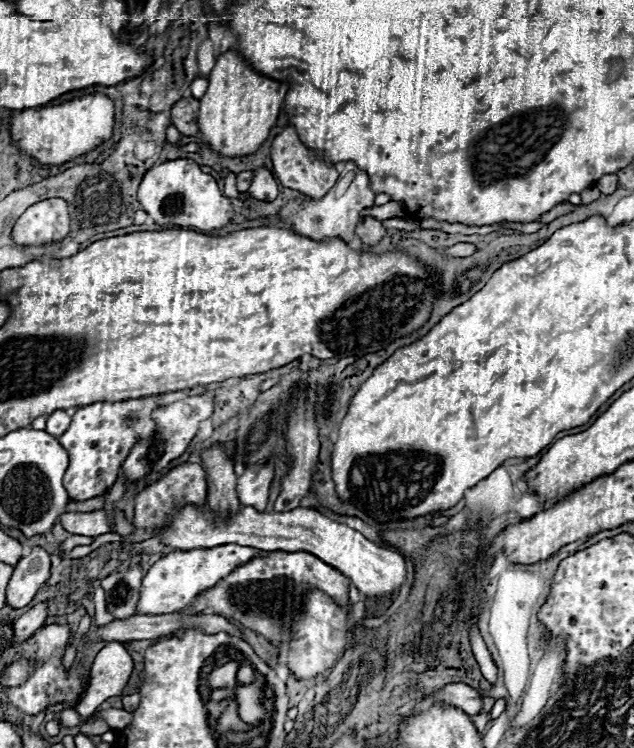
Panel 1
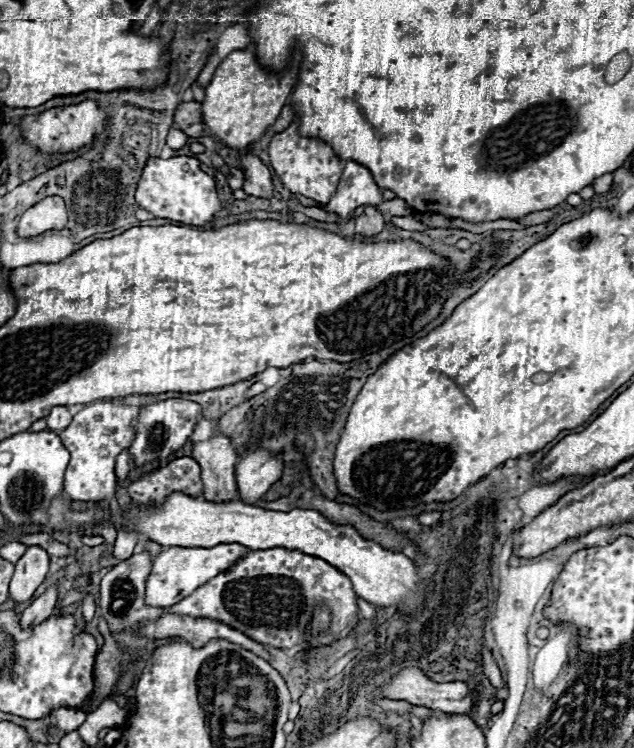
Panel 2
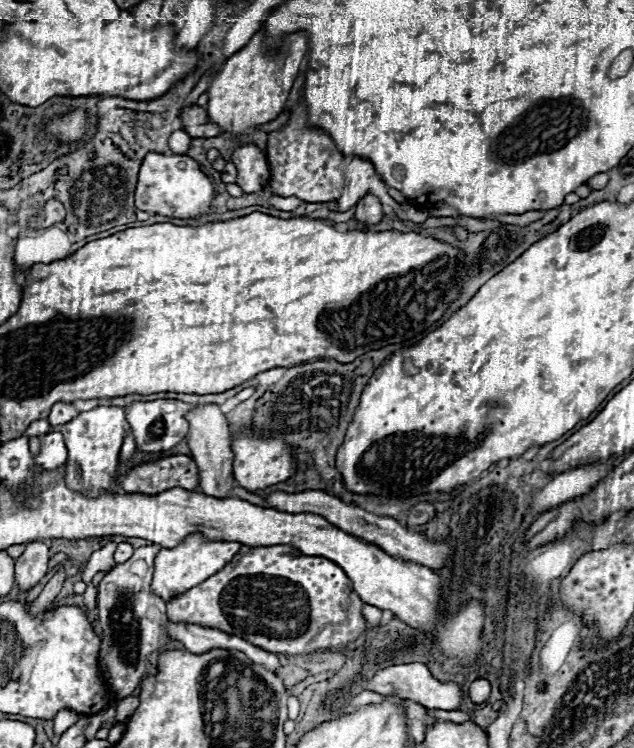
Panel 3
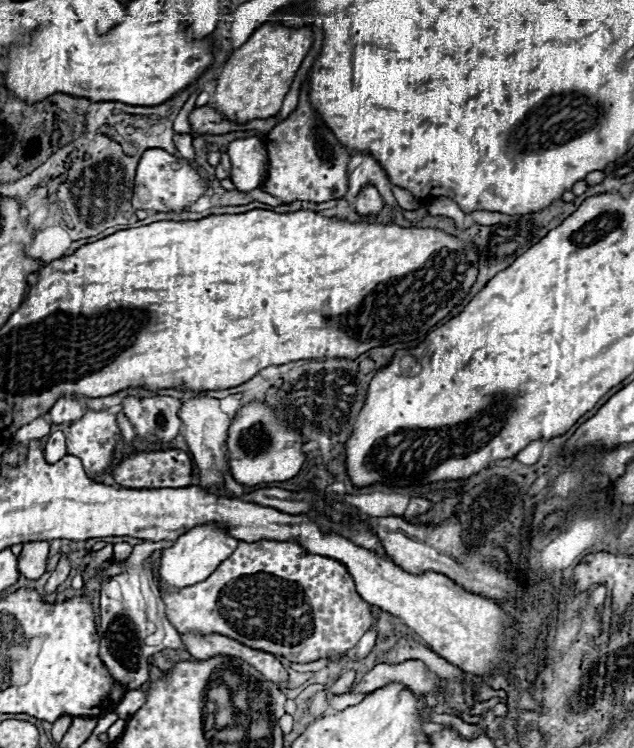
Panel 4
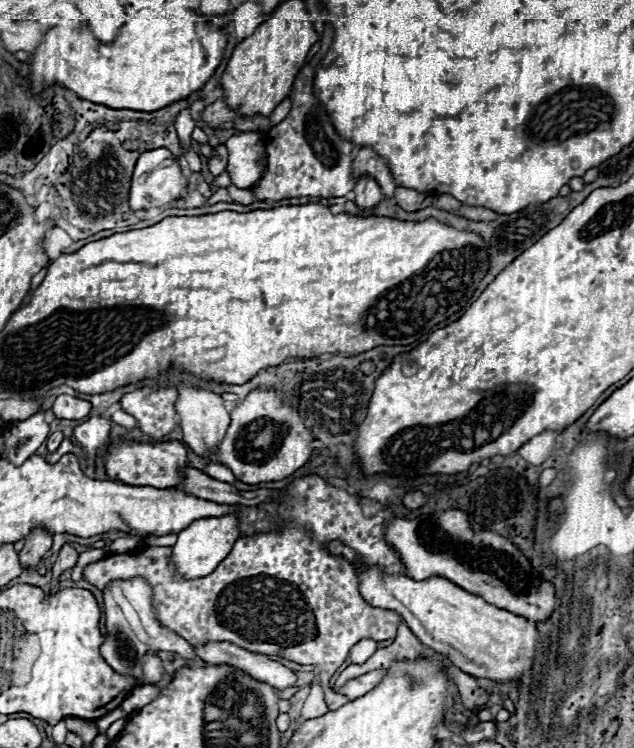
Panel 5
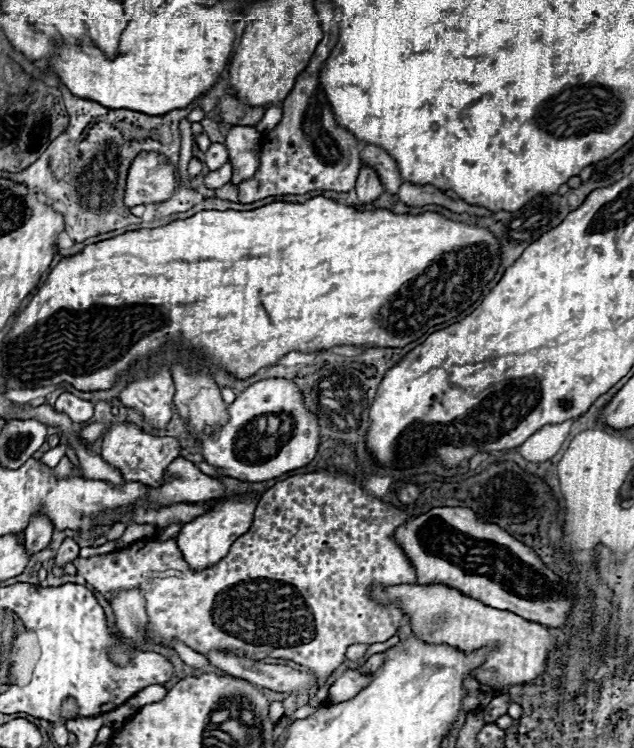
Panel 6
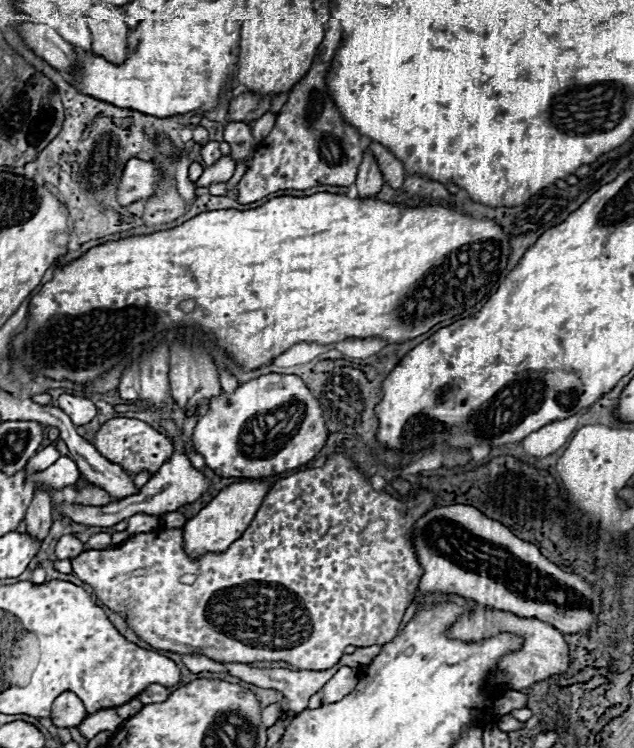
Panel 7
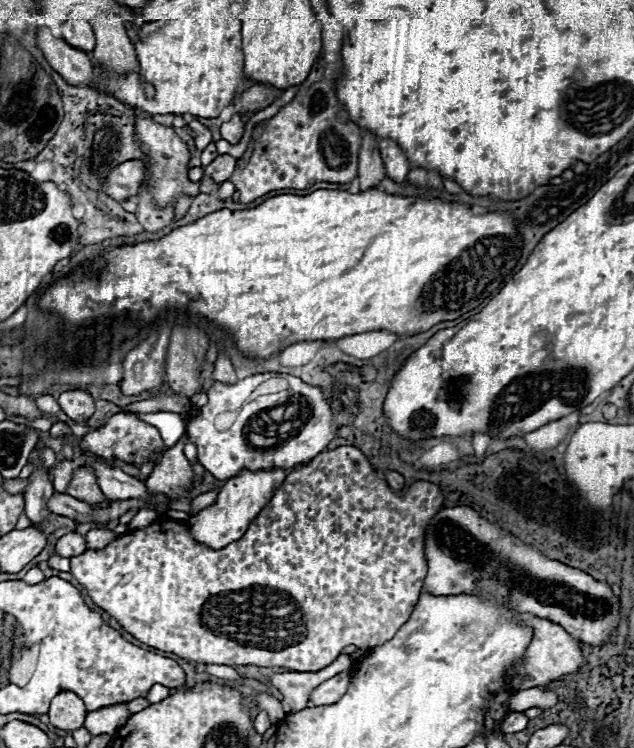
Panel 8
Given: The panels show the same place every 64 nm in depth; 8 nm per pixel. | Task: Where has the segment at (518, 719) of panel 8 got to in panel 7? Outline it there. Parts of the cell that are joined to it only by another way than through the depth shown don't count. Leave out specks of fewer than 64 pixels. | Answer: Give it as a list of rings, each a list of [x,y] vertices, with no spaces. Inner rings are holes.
[[[506,714],[506,716],[502,716],[502,718],[498,720],[498,728],[500,728],[502,732],[512,732],[512,730],[518,730],[520,726],[522,726],[522,722],[516,720],[516,718],[512,718],[510,714]]]

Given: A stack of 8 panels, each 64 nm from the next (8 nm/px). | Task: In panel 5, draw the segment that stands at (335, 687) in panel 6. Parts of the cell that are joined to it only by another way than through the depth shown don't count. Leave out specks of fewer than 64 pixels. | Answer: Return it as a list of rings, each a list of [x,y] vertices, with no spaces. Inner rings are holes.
[[[384,668],[370,670],[370,672],[366,672],[366,674],[362,674],[362,676],[350,680],[350,682],[340,690],[340,694],[348,696],[350,700],[360,698],[360,696],[364,696],[368,690],[372,690],[374,686],[378,686],[384,676],[386,676],[386,670],[384,670]]]

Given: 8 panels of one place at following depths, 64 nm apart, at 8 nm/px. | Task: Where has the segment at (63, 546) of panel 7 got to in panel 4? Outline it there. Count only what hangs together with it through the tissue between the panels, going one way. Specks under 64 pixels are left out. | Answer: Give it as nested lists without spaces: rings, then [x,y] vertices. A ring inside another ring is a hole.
[[[64,556],[60,562],[58,562],[58,566],[56,566],[56,570],[52,572],[52,576],[50,576],[50,580],[46,582],[46,588],[44,588],[44,592],[46,594],[52,594],[52,592],[56,592],[56,588],[68,578],[68,574],[70,574],[70,562],[68,562],[68,558]]]

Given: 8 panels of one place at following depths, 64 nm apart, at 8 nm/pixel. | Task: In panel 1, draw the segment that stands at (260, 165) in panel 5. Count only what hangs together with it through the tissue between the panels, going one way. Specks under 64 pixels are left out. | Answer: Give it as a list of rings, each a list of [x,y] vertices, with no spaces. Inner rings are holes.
[[[256,168],[256,176],[252,178],[252,186],[248,190],[254,198],[264,200],[264,202],[272,202],[278,196],[278,188],[276,188],[276,180],[274,176],[266,170],[266,168]]]

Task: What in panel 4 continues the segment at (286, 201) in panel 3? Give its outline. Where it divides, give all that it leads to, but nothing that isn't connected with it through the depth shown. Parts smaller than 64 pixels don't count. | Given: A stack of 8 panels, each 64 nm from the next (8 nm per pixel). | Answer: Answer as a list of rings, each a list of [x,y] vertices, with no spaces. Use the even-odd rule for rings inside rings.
[[[256,188],[250,192],[244,193],[245,196],[252,198],[253,200],[260,201],[272,207],[277,207],[283,204],[276,197],[264,193],[260,188]]]

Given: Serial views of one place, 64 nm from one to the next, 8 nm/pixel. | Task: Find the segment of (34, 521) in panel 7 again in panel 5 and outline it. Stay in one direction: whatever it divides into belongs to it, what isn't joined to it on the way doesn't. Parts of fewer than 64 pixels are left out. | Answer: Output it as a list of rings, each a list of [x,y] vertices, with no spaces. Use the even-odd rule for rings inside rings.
[[[34,530],[28,534],[24,548],[20,550],[20,562],[24,570],[36,570],[38,574],[44,574],[44,554],[52,546],[52,536],[46,530]]]

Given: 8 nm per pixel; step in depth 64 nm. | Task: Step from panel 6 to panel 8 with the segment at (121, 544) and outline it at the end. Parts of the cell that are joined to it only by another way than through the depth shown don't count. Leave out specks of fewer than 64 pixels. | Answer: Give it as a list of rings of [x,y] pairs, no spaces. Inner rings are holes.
[[[140,510],[140,512],[132,518],[132,522],[128,524],[128,528],[130,528],[130,530],[142,530],[142,528],[150,526],[152,522],[156,522],[158,518],[160,518],[160,514],[154,512],[154,510]]]

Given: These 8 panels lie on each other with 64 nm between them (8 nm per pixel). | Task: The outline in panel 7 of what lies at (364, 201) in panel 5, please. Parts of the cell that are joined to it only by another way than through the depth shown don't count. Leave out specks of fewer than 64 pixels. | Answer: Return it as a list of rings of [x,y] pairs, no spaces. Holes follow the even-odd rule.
[[[364,152],[364,160],[360,164],[358,180],[356,180],[360,198],[372,198],[372,196],[376,196],[380,192],[382,184],[384,184],[384,178],[380,174],[380,168],[376,166],[376,160],[372,158],[372,154]]]

